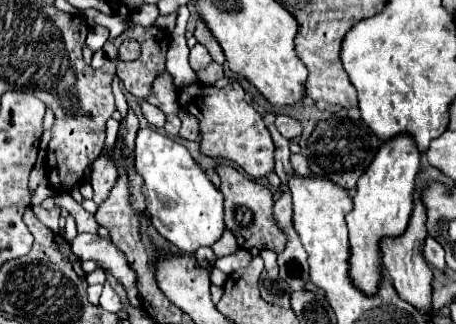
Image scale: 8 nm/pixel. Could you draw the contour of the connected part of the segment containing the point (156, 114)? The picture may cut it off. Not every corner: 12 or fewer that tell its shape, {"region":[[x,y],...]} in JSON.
{"region":[[143,103],[141,111],[151,125],[162,128],[166,115],[155,105]]}

